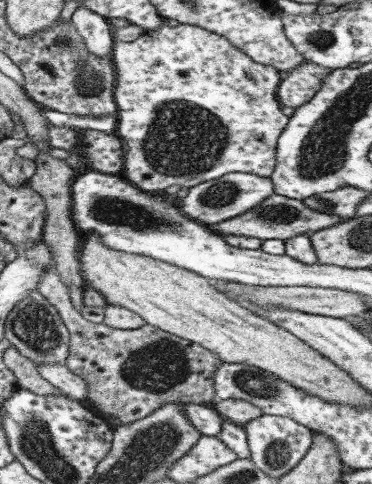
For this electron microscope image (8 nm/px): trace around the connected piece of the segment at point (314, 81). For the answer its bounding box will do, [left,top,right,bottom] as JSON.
[277,59,331,109]

